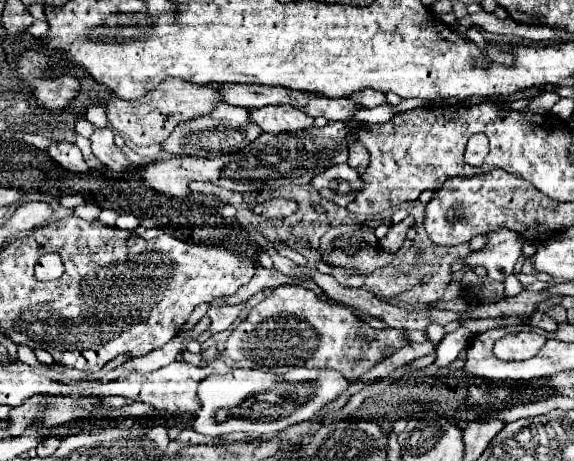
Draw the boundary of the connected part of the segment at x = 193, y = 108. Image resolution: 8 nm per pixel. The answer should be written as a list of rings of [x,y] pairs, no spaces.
[[[167,78],[157,86],[157,90],[151,90],[147,96],[137,98],[135,102],[111,98],[105,102],[105,106],[113,130],[121,130],[123,136],[133,140],[137,146],[159,146],[169,138],[169,134],[173,134],[177,124],[209,114],[217,102],[221,102],[221,98],[217,98],[215,88],[189,84],[181,78]]]

